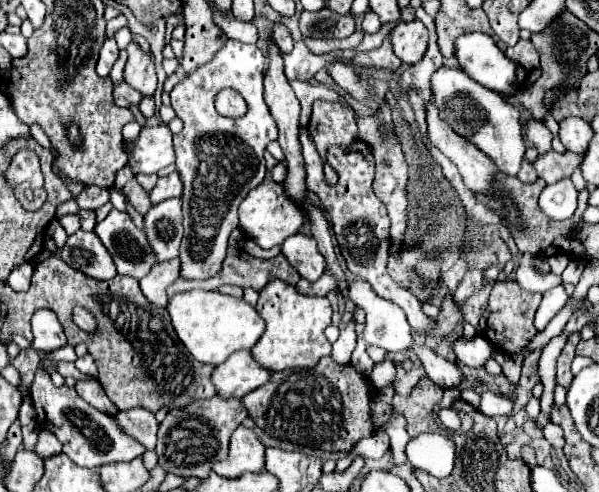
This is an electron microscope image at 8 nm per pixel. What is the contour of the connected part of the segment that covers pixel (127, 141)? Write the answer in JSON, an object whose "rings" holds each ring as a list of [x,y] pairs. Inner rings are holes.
{"rings":[[[136,120],[128,122],[128,124],[124,126],[124,130],[122,130],[122,136],[124,136],[124,148],[126,148],[126,154],[128,154],[128,156],[130,156],[130,144],[132,144],[132,140],[138,136],[138,132],[140,132],[140,124],[138,124]]]}

